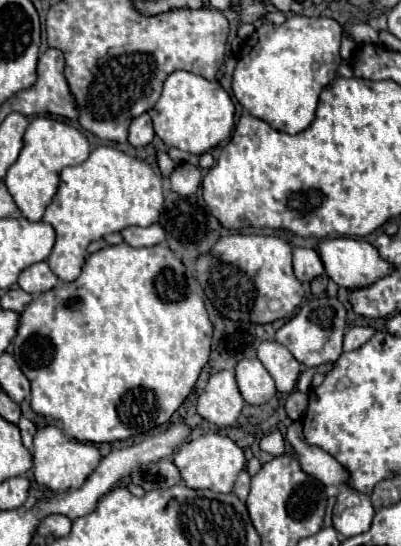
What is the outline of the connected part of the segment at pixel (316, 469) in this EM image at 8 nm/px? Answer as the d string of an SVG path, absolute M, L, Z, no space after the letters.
M294 421L288 427L284 439L292 445L292 453L304 473L316 477L324 485L344 485L344 479L348 479L348 475L340 471L340 463L336 463L336 459L332 459L326 451L320 451L318 447L306 443L300 421Z

